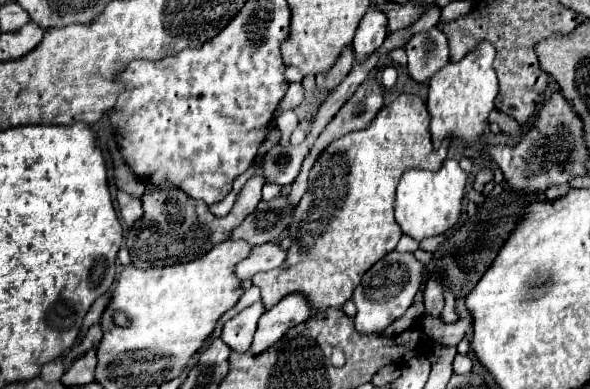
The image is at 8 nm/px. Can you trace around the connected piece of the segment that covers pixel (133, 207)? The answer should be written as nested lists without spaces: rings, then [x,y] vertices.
[[[119,190],[117,192],[117,204],[119,204],[119,208],[121,208],[121,216],[125,218],[125,222],[127,222],[127,226],[131,226],[137,218],[141,218],[141,214],[143,214],[143,210],[141,210],[141,200],[137,200],[135,196],[127,196],[127,192],[125,190]]]

